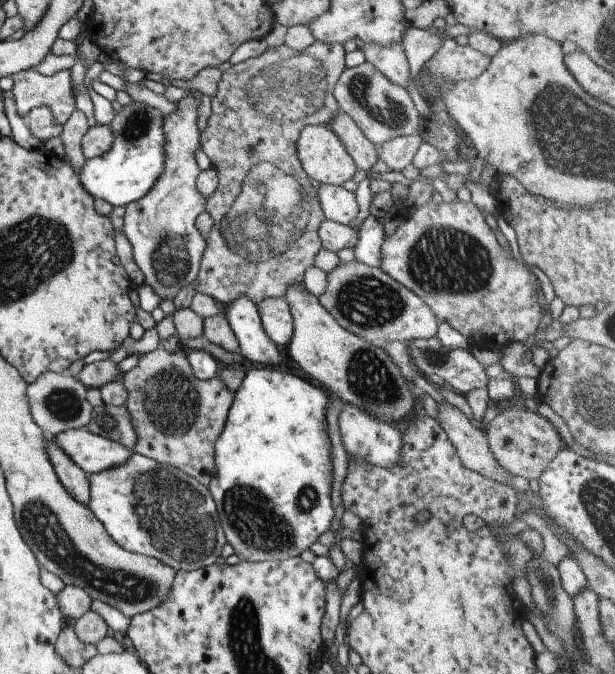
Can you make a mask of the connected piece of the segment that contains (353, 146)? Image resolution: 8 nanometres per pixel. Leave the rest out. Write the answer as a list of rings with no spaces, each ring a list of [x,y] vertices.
[[[340,112],[328,123],[336,137],[342,142],[347,154],[351,155],[357,170],[369,173],[378,158],[378,148],[363,136],[359,127],[345,113]]]

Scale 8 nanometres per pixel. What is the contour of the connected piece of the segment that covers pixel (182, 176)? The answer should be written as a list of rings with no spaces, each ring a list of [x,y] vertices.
[[[192,91],[175,103],[175,111],[162,118],[160,127],[164,136],[162,151],[164,165],[161,174],[155,179],[153,186],[138,201],[124,206],[124,226],[122,232],[129,241],[135,264],[142,270],[145,284],[148,284],[159,296],[160,300],[171,297],[187,284],[196,279],[200,258],[202,257],[206,239],[195,228],[194,220],[199,213],[205,211],[206,198],[197,190],[196,178],[199,168],[195,163],[195,150],[200,148],[200,131],[195,125],[199,112],[199,99],[195,99]]]

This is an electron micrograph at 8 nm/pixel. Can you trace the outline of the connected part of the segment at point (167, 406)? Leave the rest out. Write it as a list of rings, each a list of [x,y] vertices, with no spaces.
[[[158,346],[140,356],[137,364],[121,376],[118,364],[113,363],[110,357],[83,365],[79,372],[79,382],[87,389],[90,387],[99,389],[104,384],[117,380],[122,381],[128,394],[123,405],[129,411],[136,434],[136,445],[132,451],[151,457],[157,462],[174,466],[190,477],[196,478],[200,485],[207,487],[214,470],[214,444],[223,430],[234,392],[231,392],[216,375],[204,381],[199,380],[192,373],[186,350],[182,347],[167,352],[162,346]]]

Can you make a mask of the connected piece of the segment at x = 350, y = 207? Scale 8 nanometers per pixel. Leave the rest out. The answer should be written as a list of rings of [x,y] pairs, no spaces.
[[[320,185],[316,195],[327,220],[347,225],[359,212],[354,192],[346,190],[343,185]]]

